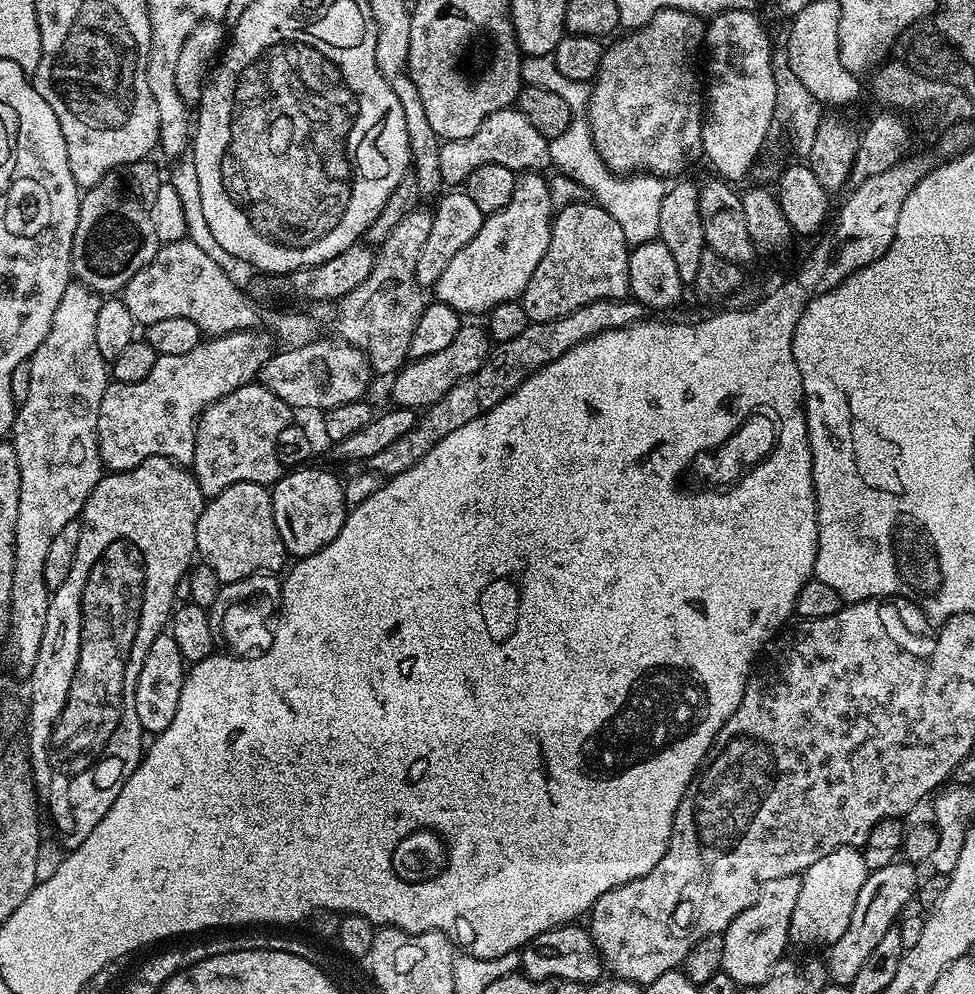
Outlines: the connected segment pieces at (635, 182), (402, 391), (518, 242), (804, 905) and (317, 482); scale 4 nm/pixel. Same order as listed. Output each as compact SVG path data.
M573 119L568 132L558 138L549 140L551 167L557 173L569 176L574 182L584 186L590 197L599 204L618 226L622 226L622 234L626 234L626 242L630 246L645 244L659 237L658 214L662 210L662 198L666 184L661 177L651 174L621 174L611 172L602 162L598 150L592 144L592 134L588 130L587 119Z
M465 323L454 336L454 340L443 350L428 355L424 359L412 360L396 374L392 400L399 407L420 410L433 405L440 400L452 386L460 380L474 374L478 366L482 366L488 358L488 353L494 347L493 341L488 339L487 327Z
M521 172L517 175L514 195L502 210L484 217L482 230L442 270L442 278L434 285L435 299L448 304L461 314L487 314L494 306L507 300L523 297L526 286L550 246L554 205L548 181L539 172Z
M836 847L830 854L814 862L801 875L797 905L790 920L788 940L791 945L829 947L845 933L858 893L868 877L869 870L861 851L852 847Z
M301 466L285 471L284 475L271 485L272 509L274 510L274 526L278 526L278 534L284 543L285 553L289 557L299 558L309 556L322 546L331 542L338 530L342 530L344 517L348 515L350 508L344 502L344 484L332 472L327 472L324 468L312 468L313 466Z

